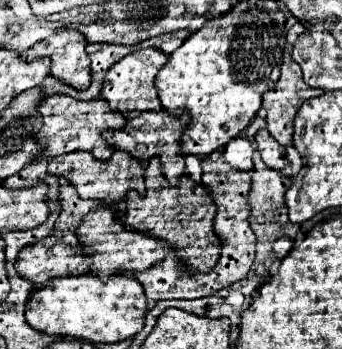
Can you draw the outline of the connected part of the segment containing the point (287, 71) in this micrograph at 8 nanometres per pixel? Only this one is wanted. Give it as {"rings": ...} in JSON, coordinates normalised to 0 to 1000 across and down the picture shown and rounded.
{"rings":[[[836,152],[825,181],[825,215],[795,261],[766,272],[766,307],[784,318],[784,375],[819,415],[848,415],[860,387],[860,330],[906,278],[936,272],[936,261],[901,249],[883,226],[883,203],[865,175]]]}

